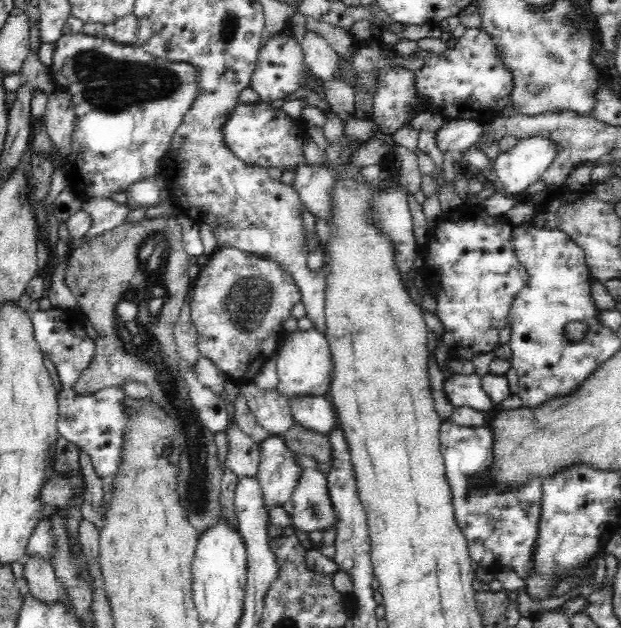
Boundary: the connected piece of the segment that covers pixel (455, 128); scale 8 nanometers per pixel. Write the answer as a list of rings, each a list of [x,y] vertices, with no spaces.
[[[452,120],[436,132],[436,147],[441,153],[464,152],[470,149],[483,134],[484,122],[474,120]]]

